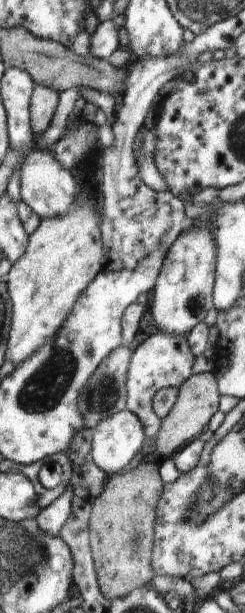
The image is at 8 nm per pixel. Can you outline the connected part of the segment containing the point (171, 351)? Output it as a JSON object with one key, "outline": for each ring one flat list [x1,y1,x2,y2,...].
{"outline":[[158,331,138,345,132,354,131,369,128,370,128,411,135,412,146,428,147,441,159,435,163,420,152,411,152,397,166,387,179,388,192,375,194,352,184,335,170,335]]}

